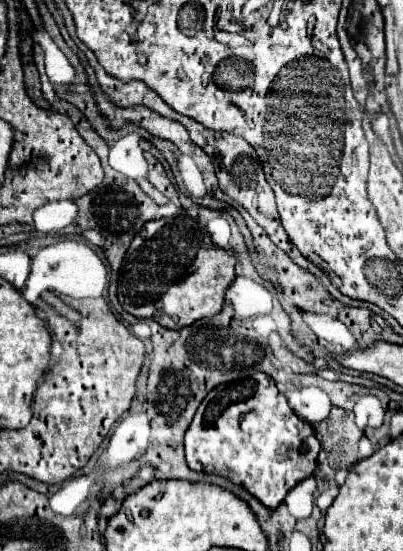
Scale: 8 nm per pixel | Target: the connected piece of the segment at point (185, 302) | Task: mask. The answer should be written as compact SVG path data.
M165 217L149 221L133 239L119 275L119 301L139 319L155 319L163 327L183 329L197 319L217 315L225 291L235 281L237 257L221 249L191 217Z

